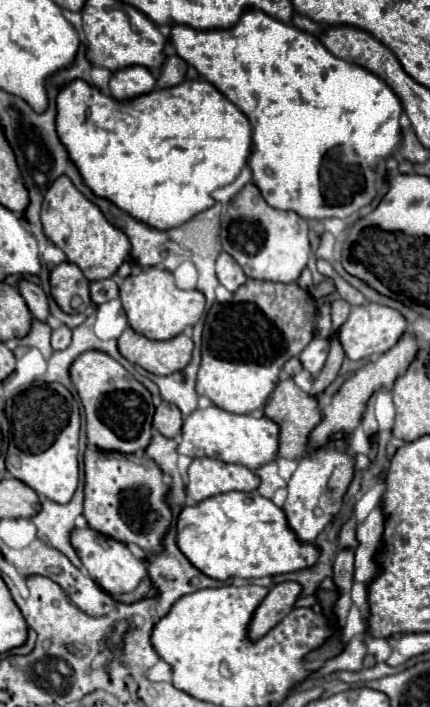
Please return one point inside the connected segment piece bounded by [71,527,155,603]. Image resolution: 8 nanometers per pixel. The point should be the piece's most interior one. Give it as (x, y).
(109, 563)

